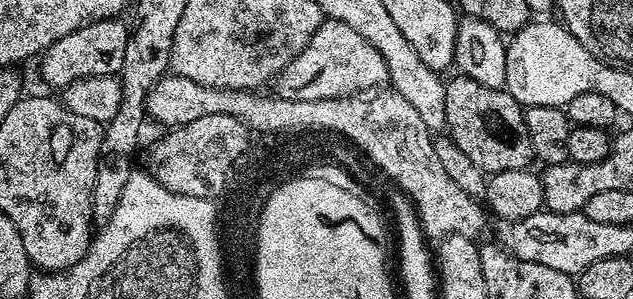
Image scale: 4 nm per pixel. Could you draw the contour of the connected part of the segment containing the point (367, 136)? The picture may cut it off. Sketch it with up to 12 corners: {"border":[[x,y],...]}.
{"border":[[172,72],[145,95],[161,128],[235,116],[250,131],[332,131],[410,194],[430,239],[485,230],[392,92],[267,98]]}

